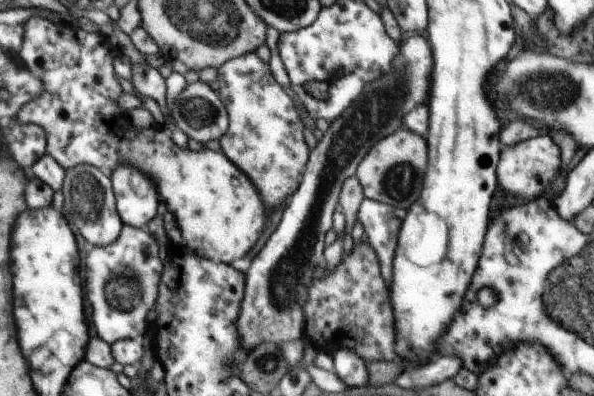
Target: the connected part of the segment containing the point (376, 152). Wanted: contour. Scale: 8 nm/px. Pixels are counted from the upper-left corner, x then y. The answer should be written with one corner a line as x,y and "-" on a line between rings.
402,128
377,142
360,161
355,175
366,197
408,211
414,200
420,196
426,166
428,166
426,140

